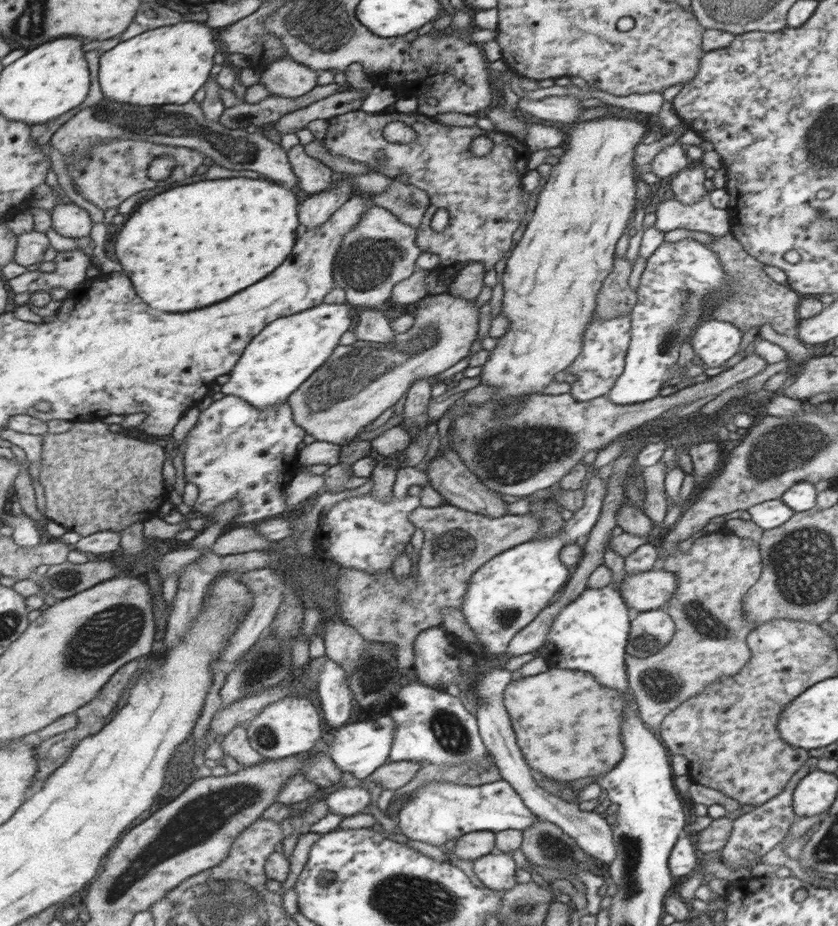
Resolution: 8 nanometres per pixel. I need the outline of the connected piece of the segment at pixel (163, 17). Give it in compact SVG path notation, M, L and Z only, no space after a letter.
M143 2L138 10L137 18L133 20L133 26L129 26L129 30L119 40L131 40L147 30L179 24L183 22L181 16L184 14L173 11L159 2Z

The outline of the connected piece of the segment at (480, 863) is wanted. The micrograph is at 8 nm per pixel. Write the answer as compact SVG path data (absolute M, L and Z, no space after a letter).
M495 852L472 861L473 874L485 888L493 891L510 889L515 883L514 872L518 867L508 853Z

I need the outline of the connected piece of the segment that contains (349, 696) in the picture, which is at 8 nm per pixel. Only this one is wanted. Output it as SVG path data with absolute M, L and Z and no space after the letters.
M327 657L318 673L317 688L325 720L336 730L343 728L351 720L354 694L350 689L348 674L341 664Z

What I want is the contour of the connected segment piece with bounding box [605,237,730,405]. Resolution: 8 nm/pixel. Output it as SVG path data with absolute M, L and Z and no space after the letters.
M683 238L677 242L662 241L646 259L644 270L641 272L636 301L629 312L631 341L627 356L624 357L624 370L614 382L612 390L605 396L618 405L642 403L660 396L665 391L663 382L667 372L676 363L679 346L685 341L689 342L692 333L708 313L707 302L711 297L723 294L725 285L729 285L729 278L717 254L693 238Z

